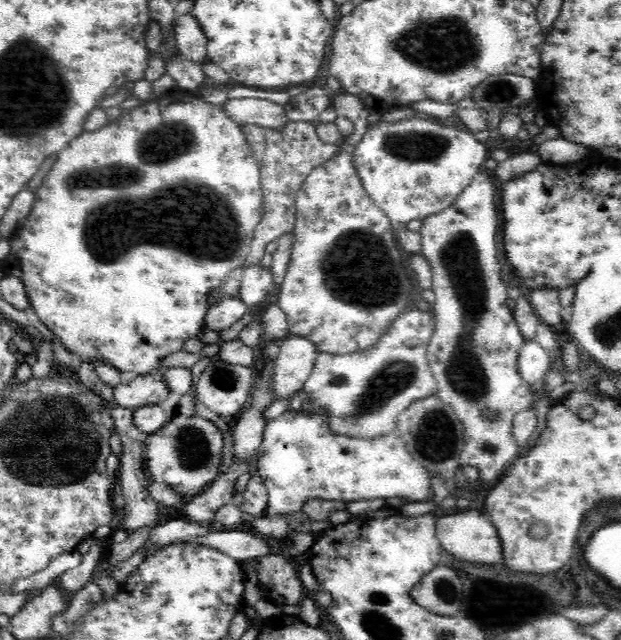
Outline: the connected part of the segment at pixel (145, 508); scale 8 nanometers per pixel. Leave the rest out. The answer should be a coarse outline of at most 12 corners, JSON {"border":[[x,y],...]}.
{"border":[[112,406],[121,440],[118,476],[125,500],[122,528],[160,524],[144,465],[147,433],[133,410]]}

